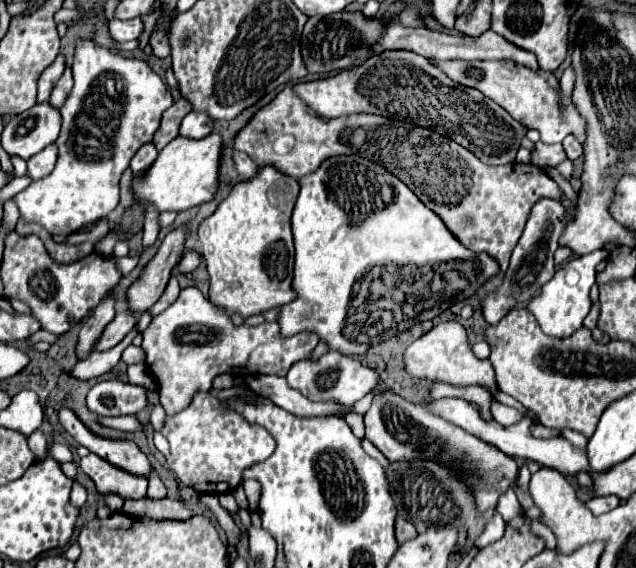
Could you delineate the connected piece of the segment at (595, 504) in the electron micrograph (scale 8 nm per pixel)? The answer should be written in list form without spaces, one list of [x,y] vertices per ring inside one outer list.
[[[608,495],[608,497],[594,497],[594,499],[590,499],[586,505],[588,505],[588,509],[590,509],[594,515],[602,515],[602,513],[608,513],[608,511],[612,511],[614,507],[618,507],[618,501],[620,501],[620,499],[616,499],[614,495]]]

